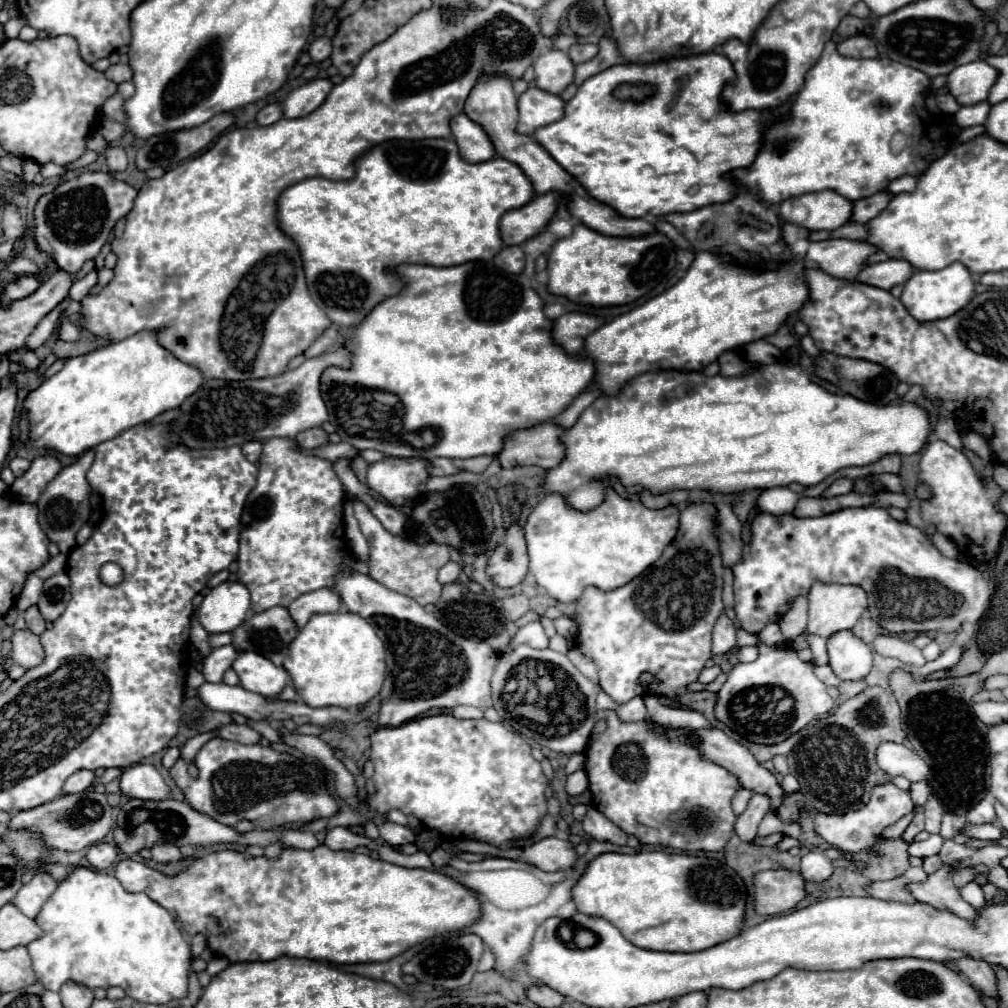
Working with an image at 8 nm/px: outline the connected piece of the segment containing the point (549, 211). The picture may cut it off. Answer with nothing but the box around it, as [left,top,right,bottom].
[499,193,557,245]

